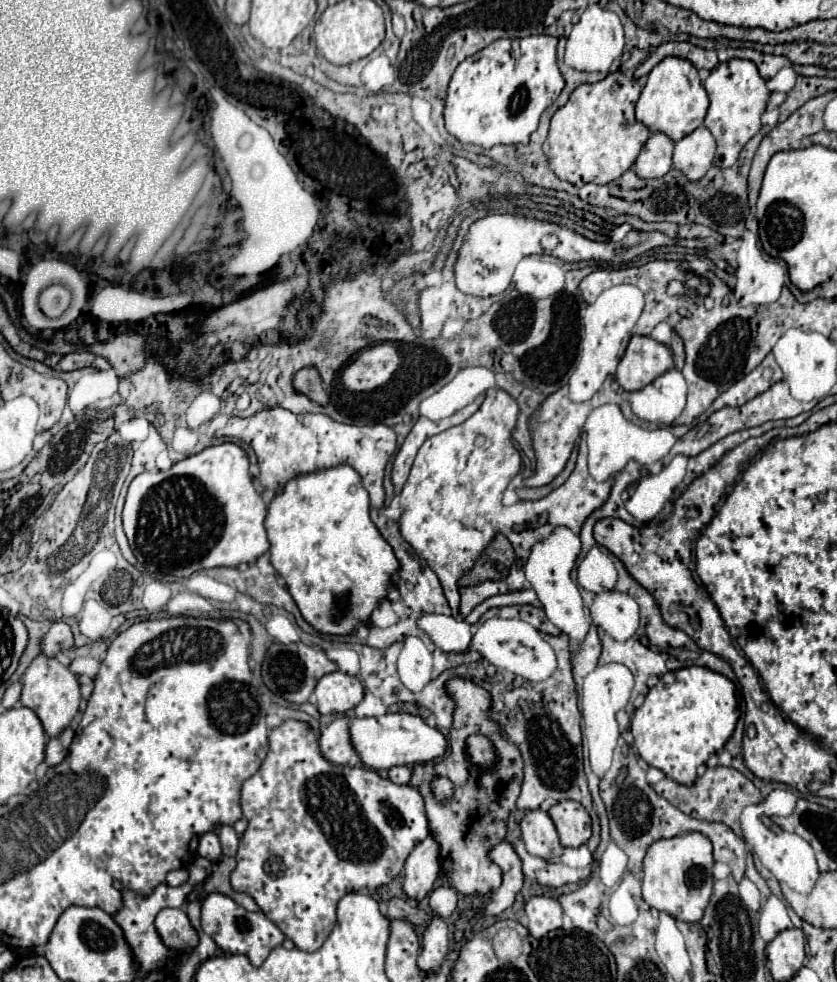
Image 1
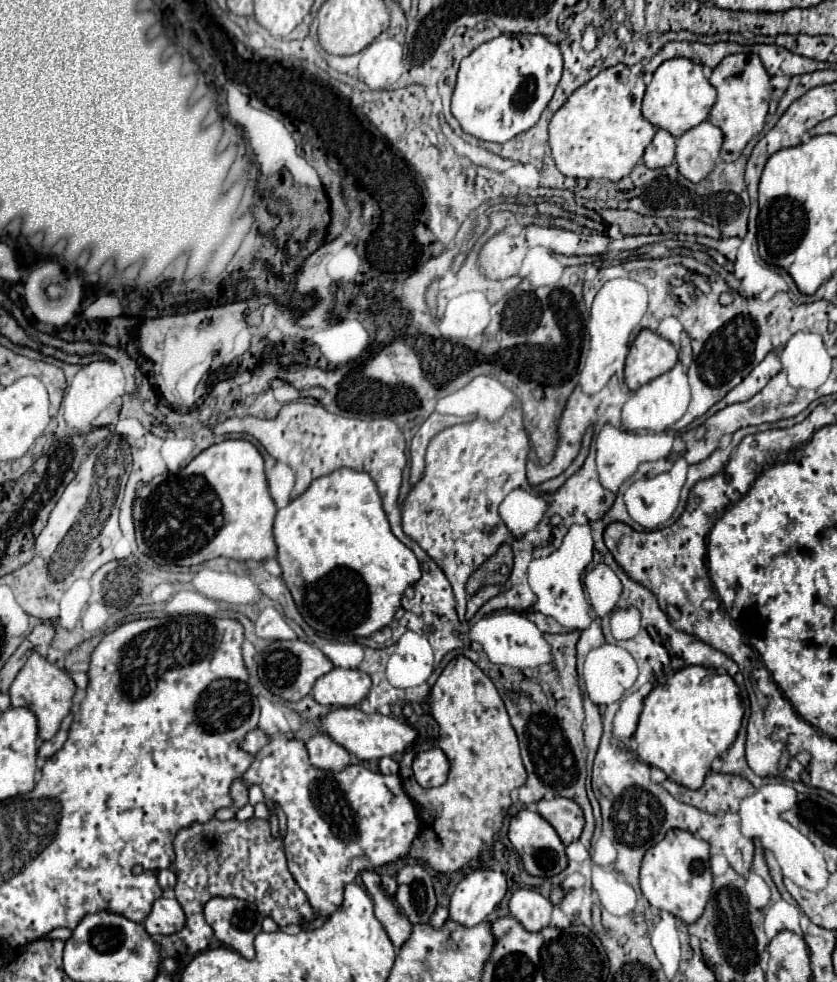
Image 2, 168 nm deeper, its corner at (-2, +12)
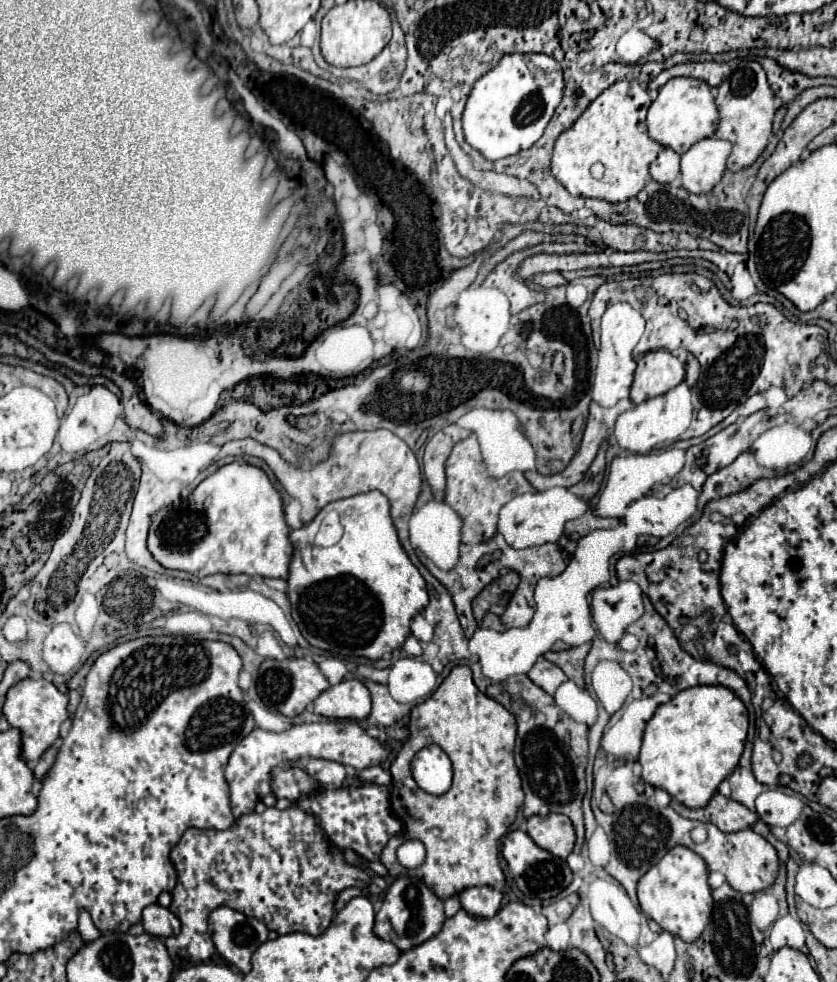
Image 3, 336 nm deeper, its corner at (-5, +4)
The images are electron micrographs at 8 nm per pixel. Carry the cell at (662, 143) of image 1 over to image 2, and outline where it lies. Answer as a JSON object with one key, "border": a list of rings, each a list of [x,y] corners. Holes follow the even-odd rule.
{"border":[[[660,129],[656,133],[656,137],[652,139],[652,143],[646,147],[644,153],[644,165],[648,169],[660,169],[660,167],[668,167],[674,161],[674,153],[676,153],[676,139]]]}

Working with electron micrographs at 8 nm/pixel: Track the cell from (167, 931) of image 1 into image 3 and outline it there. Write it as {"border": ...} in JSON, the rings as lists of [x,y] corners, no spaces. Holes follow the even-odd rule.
{"border":[[[149,905],[143,909],[143,929],[155,937],[169,937],[181,931],[181,921],[161,905]]]}

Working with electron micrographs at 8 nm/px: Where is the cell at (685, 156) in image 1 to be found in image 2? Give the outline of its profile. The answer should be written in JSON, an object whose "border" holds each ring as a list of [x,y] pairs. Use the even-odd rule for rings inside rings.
{"border":[[[702,121],[694,129],[686,131],[676,139],[676,163],[678,171],[698,183],[702,181],[716,165],[720,147],[722,147],[722,131],[710,121]]]}

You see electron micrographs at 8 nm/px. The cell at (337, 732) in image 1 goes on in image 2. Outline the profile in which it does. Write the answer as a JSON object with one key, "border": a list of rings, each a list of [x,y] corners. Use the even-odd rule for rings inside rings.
{"border":[[[316,733],[306,743],[306,749],[308,749],[310,765],[318,769],[338,773],[350,763],[350,753],[344,747],[340,747],[338,743],[334,743],[328,735],[322,735],[322,733]]]}

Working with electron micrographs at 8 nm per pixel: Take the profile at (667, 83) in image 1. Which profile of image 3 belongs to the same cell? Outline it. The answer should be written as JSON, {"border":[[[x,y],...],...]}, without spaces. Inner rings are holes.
{"border":[[[673,77],[661,89],[647,113],[649,137],[657,143],[671,147],[675,153],[685,153],[693,143],[711,137],[719,125],[715,97],[705,81],[693,77]]]}

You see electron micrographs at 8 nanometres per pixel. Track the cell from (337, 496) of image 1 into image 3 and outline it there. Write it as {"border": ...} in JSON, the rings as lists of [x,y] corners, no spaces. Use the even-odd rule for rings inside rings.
{"border":[[[367,491],[367,493],[359,493],[359,495],[353,495],[353,497],[347,497],[347,499],[339,499],[339,501],[333,501],[329,505],[325,505],[317,517],[299,527],[299,529],[293,529],[289,533],[289,539],[291,539],[291,545],[293,545],[293,555],[291,555],[291,563],[289,563],[289,577],[287,577],[287,595],[289,595],[289,601],[291,601],[291,613],[293,613],[293,619],[297,623],[297,627],[301,629],[301,635],[313,645],[313,647],[319,647],[319,649],[325,649],[329,651],[331,655],[335,657],[341,657],[341,659],[349,659],[349,657],[367,657],[367,659],[381,659],[385,653],[391,653],[393,649],[401,647],[405,637],[411,633],[409,631],[409,623],[411,619],[423,611],[423,607],[429,603],[429,595],[427,595],[427,585],[425,585],[425,579],[421,577],[419,569],[411,563],[411,559],[407,557],[407,553],[403,551],[399,539],[397,539],[397,531],[393,527],[393,521],[391,521],[391,515],[389,515],[389,501],[383,493],[379,491]],[[331,509],[337,509],[339,515],[341,515],[341,523],[345,527],[345,533],[341,537],[339,543],[335,543],[333,547],[315,547],[313,545],[313,539],[315,539],[315,533],[323,521],[323,517],[331,511]]]}

